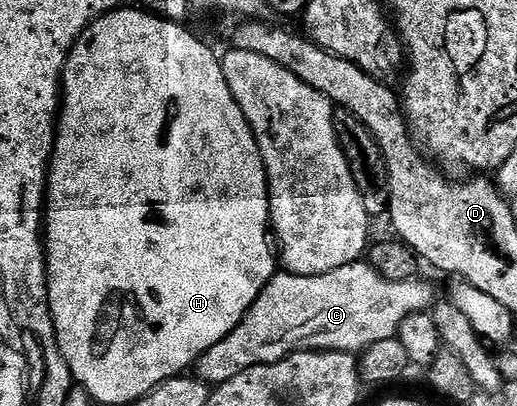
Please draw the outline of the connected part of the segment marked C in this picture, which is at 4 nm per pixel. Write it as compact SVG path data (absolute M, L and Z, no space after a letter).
M363 259L312 277L276 272L242 323L199 358L198 380L211 387L224 385L254 365L286 361L298 354L298 349L355 351L351 349L362 350L382 340L398 338L400 327L410 317L426 314L437 301L425 282L415 280L390 281Z

